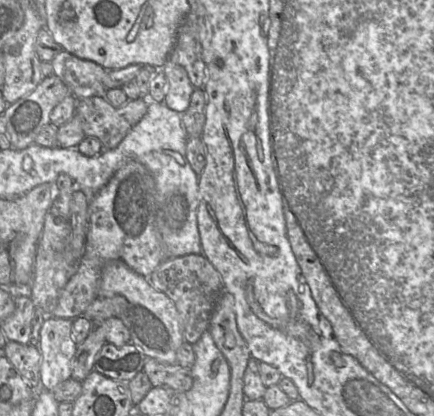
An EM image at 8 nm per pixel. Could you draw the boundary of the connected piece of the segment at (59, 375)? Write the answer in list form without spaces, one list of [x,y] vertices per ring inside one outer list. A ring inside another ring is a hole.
[[[47,316],[40,330],[40,387],[52,391],[71,378],[77,344],[72,338],[73,319]]]

